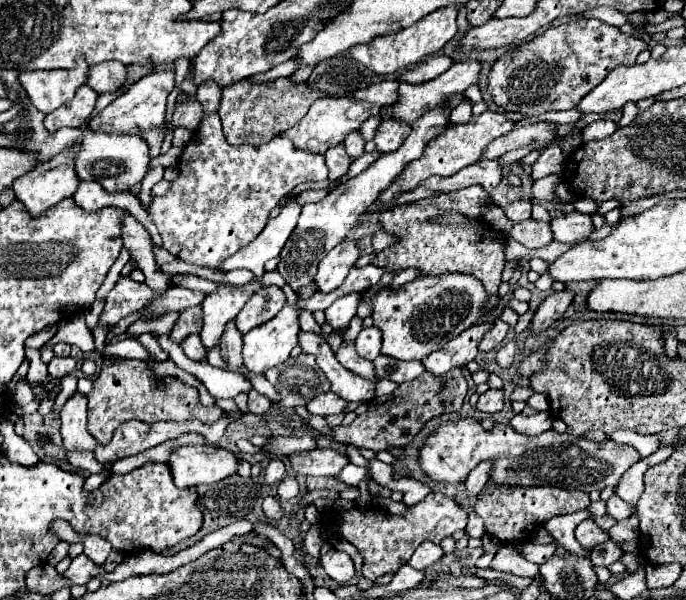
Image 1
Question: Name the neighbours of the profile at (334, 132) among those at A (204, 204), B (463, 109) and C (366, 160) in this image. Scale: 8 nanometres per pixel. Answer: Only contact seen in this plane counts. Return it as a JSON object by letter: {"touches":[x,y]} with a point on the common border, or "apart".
{"A":{"touches":[300,148]},"B":"apart","C":"apart"}

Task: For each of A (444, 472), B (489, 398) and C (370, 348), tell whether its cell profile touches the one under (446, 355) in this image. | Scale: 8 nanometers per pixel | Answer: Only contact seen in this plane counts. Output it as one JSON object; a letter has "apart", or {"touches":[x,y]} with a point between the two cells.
{"A":"apart","B":"apart","C":"apart"}

